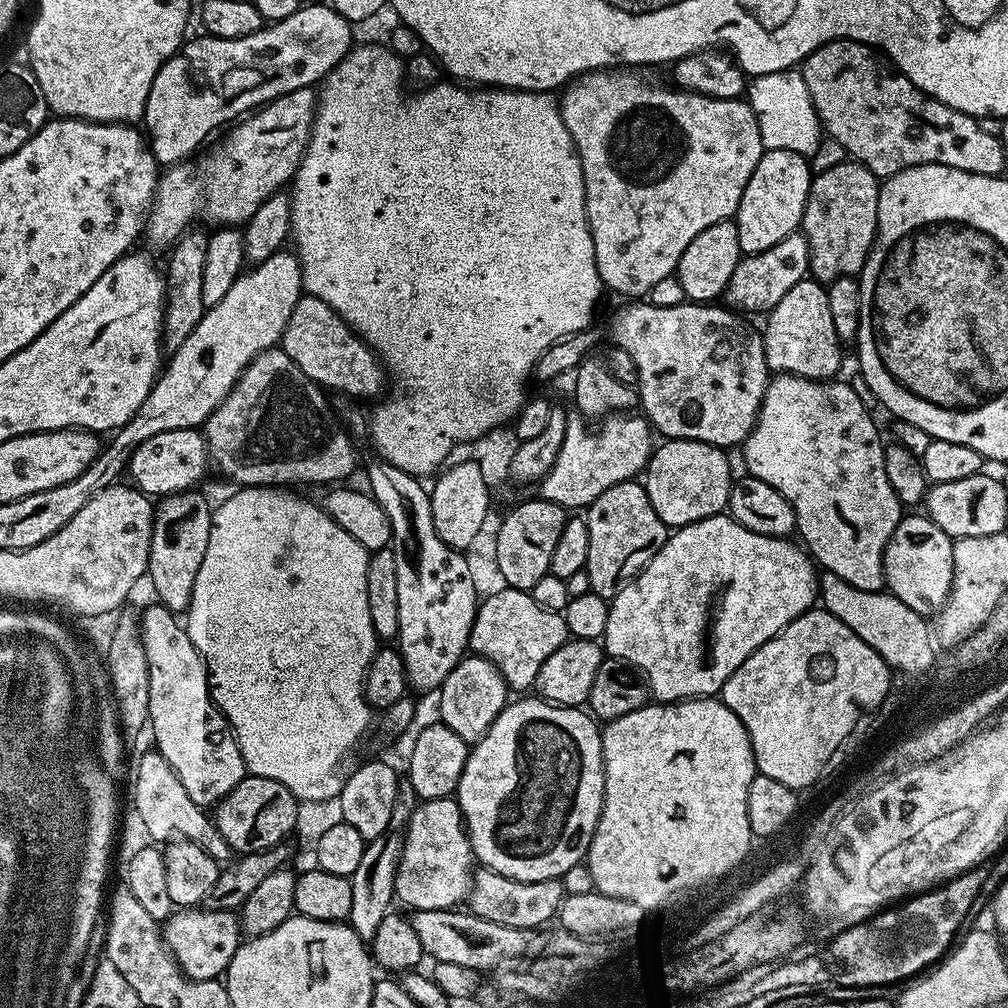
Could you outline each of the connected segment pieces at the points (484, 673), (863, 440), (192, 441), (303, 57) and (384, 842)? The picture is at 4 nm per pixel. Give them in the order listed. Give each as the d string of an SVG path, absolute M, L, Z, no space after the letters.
M468 654L450 671L449 676L440 685L438 695L439 719L446 726L450 726L450 730L454 730L458 738L475 742L484 737L494 718L498 718L504 705L509 703L510 689L500 671L490 661L475 654Z
M773 375L765 388L764 397L761 398L752 432L745 437L742 443L742 450L744 450L743 471L754 478L762 478L762 482L766 482L766 486L774 486L774 490L778 490L778 494L782 494L782 498L786 498L786 502L790 502L796 519L796 532L798 536L804 539L802 541L803 547L807 549L811 559L821 569L832 571L843 581L858 587L859 590L878 592L885 587L884 547L890 538L890 534L894 534L898 522L902 519L902 505L894 494L894 490L890 490L890 478L886 478L886 466L884 465L886 444L885 441L880 441L880 432L876 429L875 422L872 421L873 413L866 406L862 406L858 394L854 394L850 385L846 382L836 383L835 379L811 380L801 376Z
M187 428L186 430L166 430L166 434L154 434L154 438L146 438L133 450L128 459L126 467L127 475L131 483L139 488L149 498L163 498L175 492L186 492L197 487L196 484L207 472L210 472L210 461L208 459L208 447L204 441L203 431Z
M305 3L294 10L290 18L269 23L254 34L246 34L246 38L218 38L200 34L197 40L189 39L180 51L160 67L154 78L154 86L150 86L150 94L146 98L142 128L157 165L179 164L189 159L197 151L195 148L215 128L223 129L229 122L251 113L269 100L290 94L290 90L319 85L352 51L352 28L350 21L342 18L342 14L338 14L331 6L319 8L316 4Z
M407 776L398 778L398 791L394 798L393 813L386 833L369 841L362 854L361 863L350 877L351 914L348 923L365 943L370 944L377 933L382 918L388 915L395 899L397 867L404 850L403 830L407 827L414 810L420 803L417 791Z

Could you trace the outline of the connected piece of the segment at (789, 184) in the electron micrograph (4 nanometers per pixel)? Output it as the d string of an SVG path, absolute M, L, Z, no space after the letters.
M769 148L764 151L758 166L754 166L754 174L750 174L750 182L746 182L746 190L742 190L742 202L738 202L734 217L741 253L770 250L770 246L800 228L814 175L808 164L809 161L794 150Z

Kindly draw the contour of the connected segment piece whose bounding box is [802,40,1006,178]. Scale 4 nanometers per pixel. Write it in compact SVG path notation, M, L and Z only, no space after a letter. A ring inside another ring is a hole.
M831 40L804 59L802 71L823 131L827 135L829 132L848 151L845 153L851 159L867 166L877 178L887 178L895 172L923 164L954 166L954 170L983 176L998 176L1005 171L1006 149L1001 146L995 131L987 132L977 117L925 96L910 78L900 73L899 68L890 66L877 49L867 44L859 44L856 40Z

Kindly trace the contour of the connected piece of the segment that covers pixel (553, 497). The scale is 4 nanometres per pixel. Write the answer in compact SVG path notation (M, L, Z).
M575 410L569 411L562 450L558 450L554 466L539 481L539 495L565 510L584 510L598 498L598 494L610 490L610 486L639 477L648 467L654 451L654 429L643 415L632 415L636 414L613 412L593 423L596 424L593 428L584 428L585 417Z

